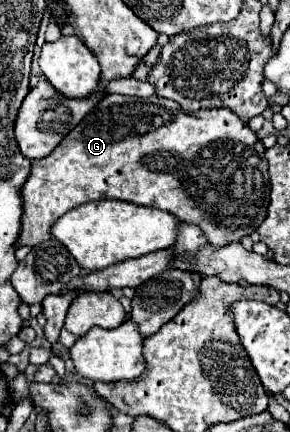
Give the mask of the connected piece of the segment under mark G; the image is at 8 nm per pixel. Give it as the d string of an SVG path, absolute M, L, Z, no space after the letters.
M104 95L100 103L64 137L64 141L44 159L32 161L30 179L24 183L24 217L18 247L34 247L50 239L50 227L66 211L98 201L120 199L142 207L172 213L182 223L194 223L202 229L210 245L228 245L252 235L266 219L270 201L268 161L258 135L230 109L208 109L184 113L180 105L162 97L124 97Z

